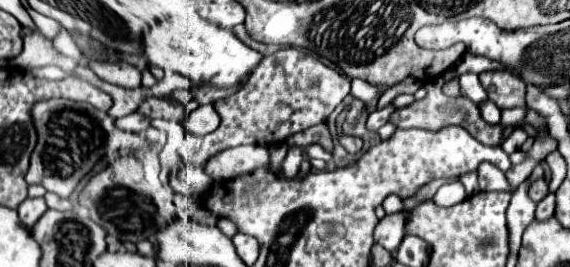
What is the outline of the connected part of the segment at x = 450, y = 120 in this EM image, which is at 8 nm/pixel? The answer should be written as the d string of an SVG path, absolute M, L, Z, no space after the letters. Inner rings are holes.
M443 78L431 80L431 82L429 82L429 94L427 94L423 100L417 100L415 104L411 104L411 106L407 106L407 108L397 110L397 112L393 114L393 120L391 120L391 122L393 122L397 128L423 128L423 130L441 130L441 128L445 128L445 126L461 126L461 128L465 128L475 140L479 140L481 144L485 144L485 146L497 146L497 144L501 142L503 128L516 124L525 118L525 112L527 112L525 107L506 109L506 111L504 110L502 112L501 124L499 124L499 126L493 126L493 124L489 124L489 122L485 122L485 120L481 118L481 112L479 112L477 104L473 104L469 98L463 98L463 96L447 98L447 96L443 96L441 86L443 86Z

